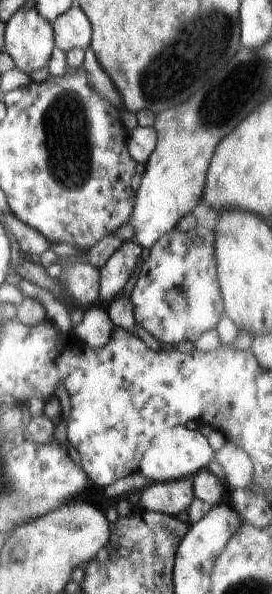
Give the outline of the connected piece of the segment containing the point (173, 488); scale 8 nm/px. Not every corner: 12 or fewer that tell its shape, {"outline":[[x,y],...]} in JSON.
{"outline":[[192,478],[150,483],[138,508],[176,515],[194,497]]}

